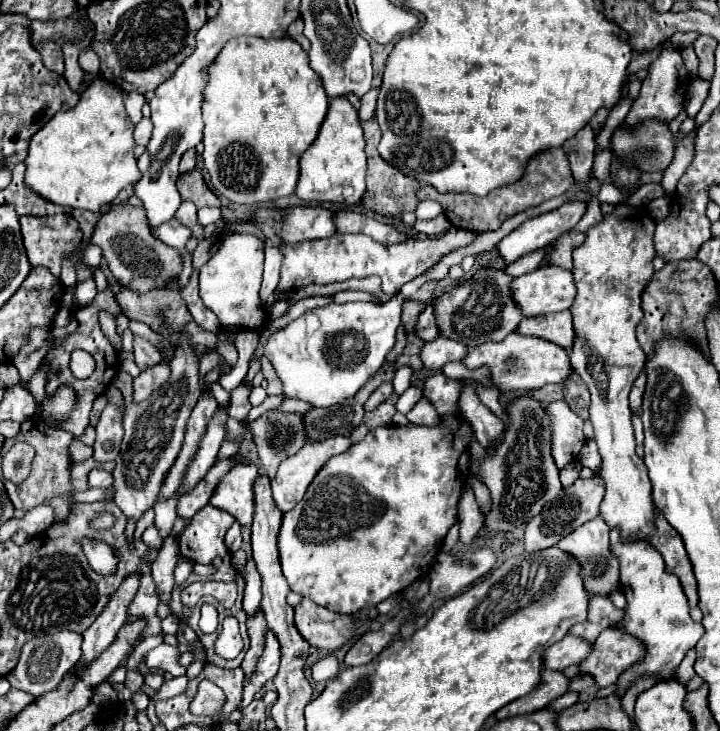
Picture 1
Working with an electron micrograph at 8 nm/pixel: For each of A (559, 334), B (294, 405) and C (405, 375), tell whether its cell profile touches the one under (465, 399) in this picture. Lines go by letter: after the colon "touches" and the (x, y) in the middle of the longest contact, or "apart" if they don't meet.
A: apart
B: apart
C: apart

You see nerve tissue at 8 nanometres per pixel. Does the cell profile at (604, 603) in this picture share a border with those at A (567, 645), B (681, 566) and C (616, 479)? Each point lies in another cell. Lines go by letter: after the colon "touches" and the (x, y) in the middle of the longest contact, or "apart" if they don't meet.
A: touches (582, 637)
B: apart
C: apart

